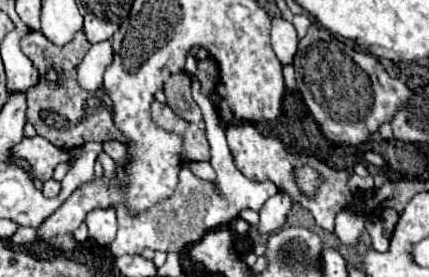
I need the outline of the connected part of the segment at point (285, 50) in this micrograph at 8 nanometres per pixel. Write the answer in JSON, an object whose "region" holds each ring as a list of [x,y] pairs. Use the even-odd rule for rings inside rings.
{"region":[[[284,18],[272,20],[272,48],[282,64],[292,64],[296,54],[298,38],[294,26]]]}

